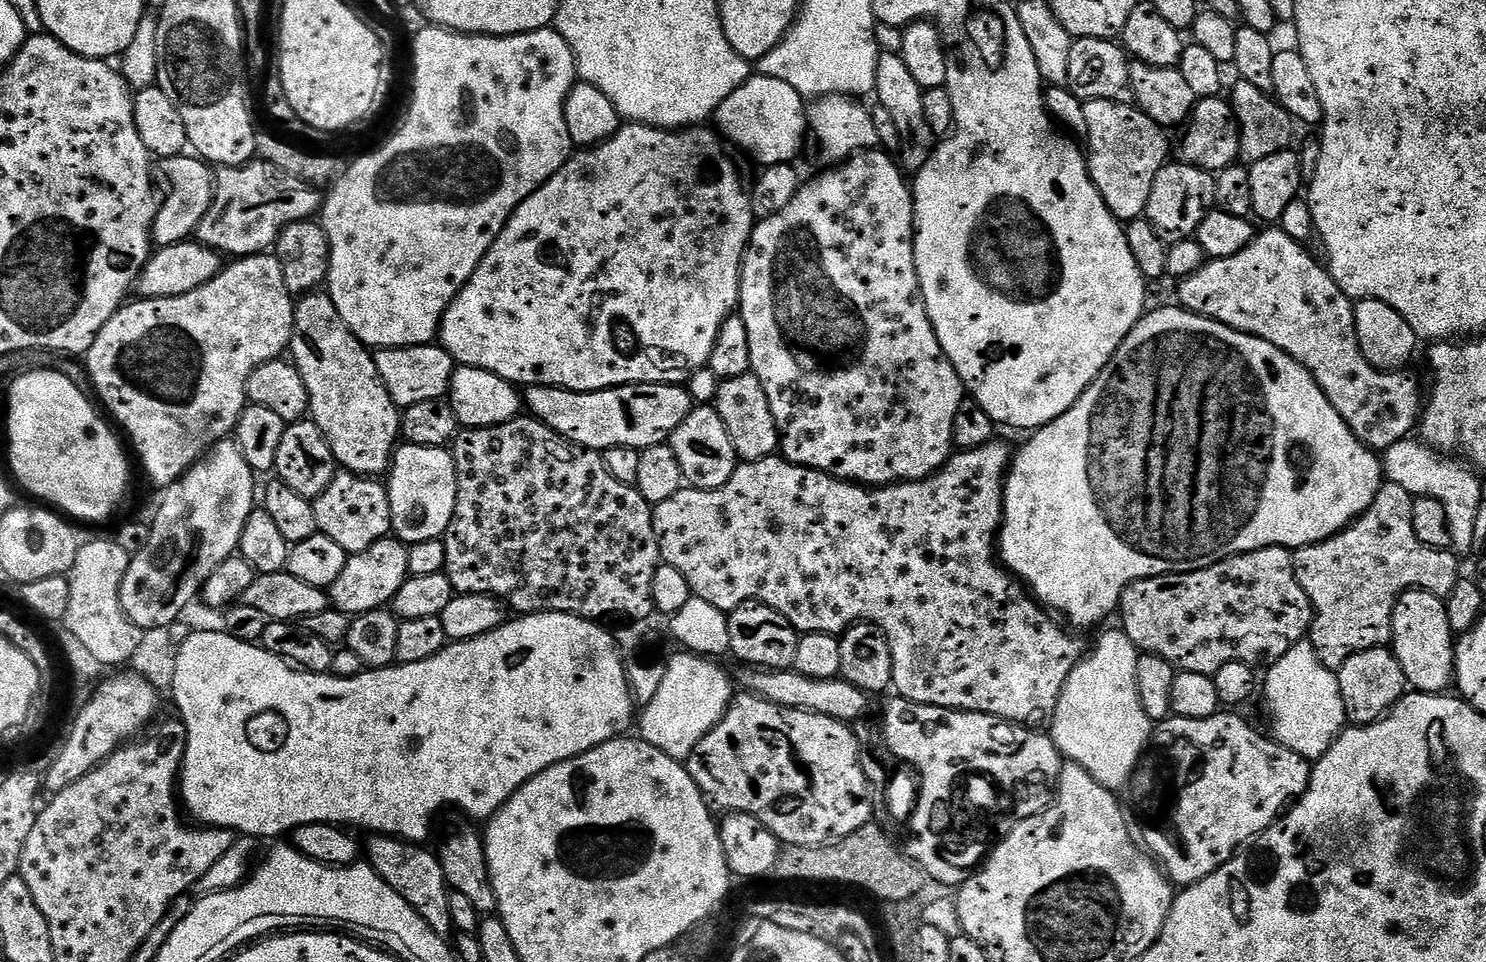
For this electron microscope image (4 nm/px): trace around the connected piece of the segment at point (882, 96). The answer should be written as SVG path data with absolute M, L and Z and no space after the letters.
M881 51L878 58L874 96L875 99L880 99L877 100L879 107L890 113L894 126L898 126L898 138L900 139L898 163L901 169L908 174L918 173L922 170L922 166L926 166L926 162L932 156L938 143L938 138L932 133L926 122L926 112L922 110L924 93L925 89L920 88L918 82L914 82L914 78L899 51Z

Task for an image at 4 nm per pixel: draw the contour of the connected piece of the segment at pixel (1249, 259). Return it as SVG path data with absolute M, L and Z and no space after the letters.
M1272 226L1267 230L1261 231L1250 242L1250 246L1246 246L1246 250L1242 250L1238 254L1234 254L1230 258L1222 258L1221 260L1209 259L1203 266L1202 270L1198 270L1198 274L1194 274L1190 278L1179 281L1180 300L1179 307L1184 308L1188 312L1193 312L1199 316L1205 316L1211 320L1222 322L1226 326L1230 326L1234 330L1238 330L1242 334L1250 334L1262 338L1266 342L1270 342L1270 346L1278 346L1278 350L1282 350L1286 354L1290 354L1290 358L1294 358L1303 366L1314 378L1314 382L1318 382L1318 386L1322 390L1322 394L1326 394L1326 398L1330 398L1330 406L1334 406L1334 410L1338 410L1338 414L1342 414L1342 422L1346 422L1346 426L1350 426L1350 430L1356 437L1361 440L1365 446L1375 450L1377 453L1383 454L1387 452L1390 446L1394 446L1394 442L1399 440L1407 440L1413 435L1414 429L1419 425L1422 419L1422 392L1420 396L1420 384L1412 376L1407 376L1407 371L1383 372L1374 366L1370 366L1370 362L1366 362L1366 358L1362 354L1362 350L1358 346L1358 334L1356 333L1356 323L1354 322L1354 314L1356 309L1353 301L1345 296L1342 289L1334 282L1334 278L1329 274L1327 267L1323 263L1320 264L1307 252L1305 245L1296 241L1279 227Z

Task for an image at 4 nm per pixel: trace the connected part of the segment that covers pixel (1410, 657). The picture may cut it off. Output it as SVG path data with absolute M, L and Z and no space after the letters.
M1413 588L1398 598L1392 615L1391 650L1402 666L1408 688L1418 692L1444 694L1453 687L1456 675L1456 640L1446 618L1441 597Z

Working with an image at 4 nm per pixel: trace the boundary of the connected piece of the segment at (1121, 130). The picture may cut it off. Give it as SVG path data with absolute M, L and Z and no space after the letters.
M1086 100L1084 113L1088 127L1086 137L1088 172L1098 194L1102 194L1106 206L1116 215L1117 220L1131 222L1141 219L1146 210L1146 202L1150 202L1154 178L1158 178L1158 174L1170 160L1169 133L1132 104Z

